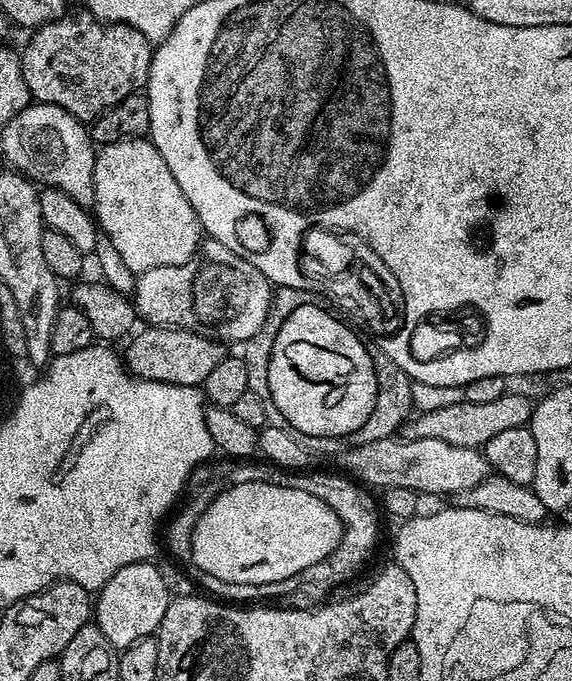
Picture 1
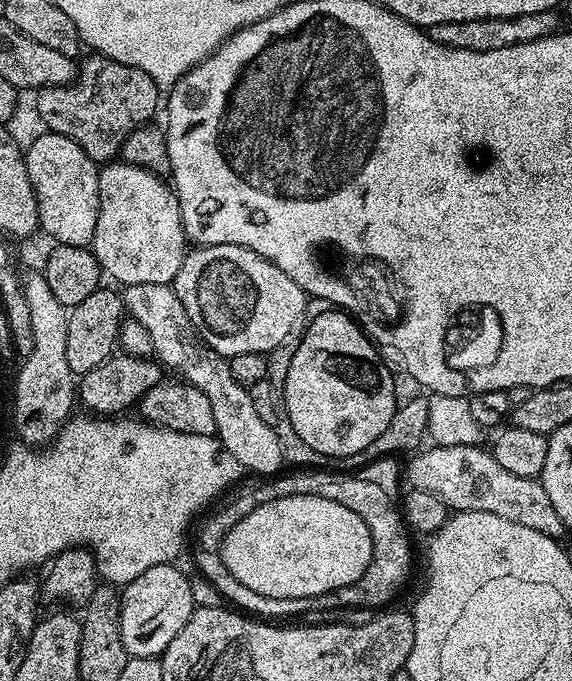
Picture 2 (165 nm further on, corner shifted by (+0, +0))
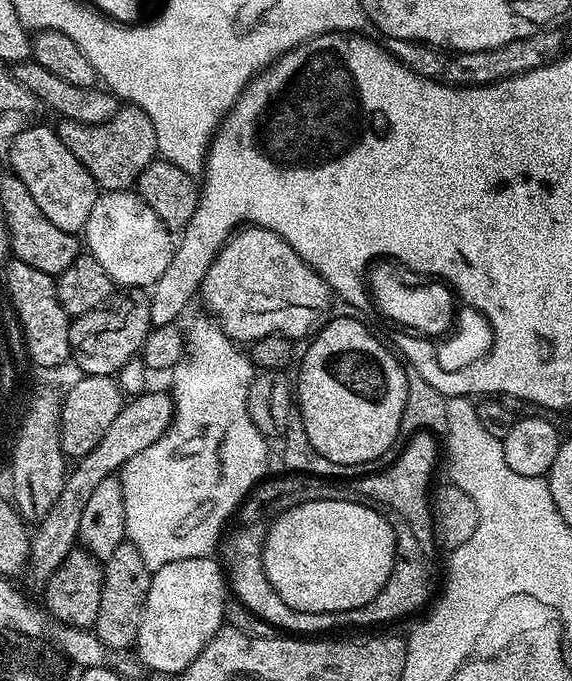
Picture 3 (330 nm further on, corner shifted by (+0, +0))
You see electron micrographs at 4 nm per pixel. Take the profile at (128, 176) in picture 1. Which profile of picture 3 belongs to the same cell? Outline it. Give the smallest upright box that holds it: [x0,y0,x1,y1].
[82,190,174,290]

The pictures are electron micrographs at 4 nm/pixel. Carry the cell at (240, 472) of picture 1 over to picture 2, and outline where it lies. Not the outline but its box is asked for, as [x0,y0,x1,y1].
[200,466,412,614]

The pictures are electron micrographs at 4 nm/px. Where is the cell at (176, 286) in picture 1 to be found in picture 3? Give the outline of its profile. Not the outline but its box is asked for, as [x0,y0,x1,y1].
[199,227,334,342]

